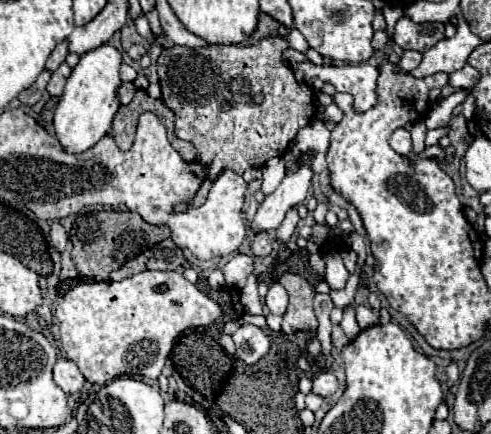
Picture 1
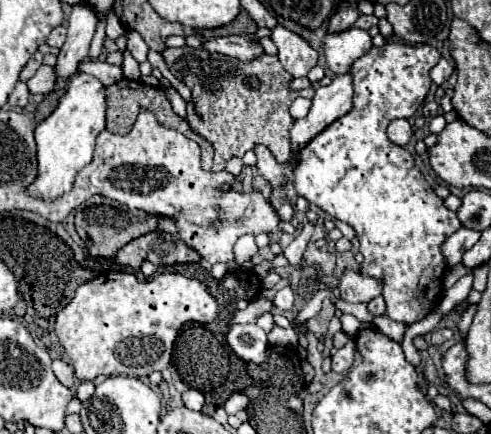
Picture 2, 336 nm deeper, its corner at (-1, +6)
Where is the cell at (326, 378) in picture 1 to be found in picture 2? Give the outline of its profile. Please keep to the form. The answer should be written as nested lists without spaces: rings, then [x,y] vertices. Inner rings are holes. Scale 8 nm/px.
[[[349,336],[347,344],[345,344],[343,348],[339,348],[339,350],[331,356],[331,360],[333,360],[333,370],[335,370],[335,372],[345,372],[345,370],[349,370],[351,364],[353,364],[355,352],[357,352],[357,350],[355,350],[355,336]]]

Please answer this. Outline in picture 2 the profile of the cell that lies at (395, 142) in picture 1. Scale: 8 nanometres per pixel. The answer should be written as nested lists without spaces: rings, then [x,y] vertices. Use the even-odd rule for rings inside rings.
[[[393,120],[387,128],[387,136],[391,142],[399,144],[399,146],[405,146],[411,138],[413,130],[411,130],[411,124],[407,120]]]

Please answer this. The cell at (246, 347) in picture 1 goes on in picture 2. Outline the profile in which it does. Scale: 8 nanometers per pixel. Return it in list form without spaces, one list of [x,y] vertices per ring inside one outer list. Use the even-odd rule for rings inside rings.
[[[233,324],[227,332],[227,342],[243,362],[259,366],[267,358],[267,332],[257,324]]]

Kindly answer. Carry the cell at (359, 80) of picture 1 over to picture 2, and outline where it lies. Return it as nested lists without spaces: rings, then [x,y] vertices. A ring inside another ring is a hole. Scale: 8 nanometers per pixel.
[[[283,26],[271,28],[273,44],[277,46],[277,56],[283,64],[283,68],[293,76],[307,76],[307,72],[317,64],[317,52],[297,34],[289,32]]]

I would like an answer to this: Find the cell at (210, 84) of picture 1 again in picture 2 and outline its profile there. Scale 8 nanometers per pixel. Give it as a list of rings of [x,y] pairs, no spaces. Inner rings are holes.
[[[189,46],[183,48],[165,48],[163,58],[177,80],[187,84],[193,92],[193,100],[187,104],[187,122],[189,126],[205,136],[213,148],[213,172],[225,168],[227,160],[241,158],[247,150],[263,144],[267,146],[277,162],[285,164],[291,152],[291,124],[289,106],[297,96],[307,96],[311,90],[291,90],[289,84],[293,76],[281,66],[277,56],[261,56],[257,60],[241,62],[227,58],[225,54],[215,54],[207,50],[195,50]]]

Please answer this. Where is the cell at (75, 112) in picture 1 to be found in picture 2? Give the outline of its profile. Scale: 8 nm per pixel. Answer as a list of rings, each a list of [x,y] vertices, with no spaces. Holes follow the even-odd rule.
[[[79,72],[71,76],[69,90],[53,114],[35,128],[37,178],[27,186],[27,194],[41,200],[55,200],[71,192],[77,172],[93,158],[95,138],[101,130],[105,130],[105,86],[97,78]]]

